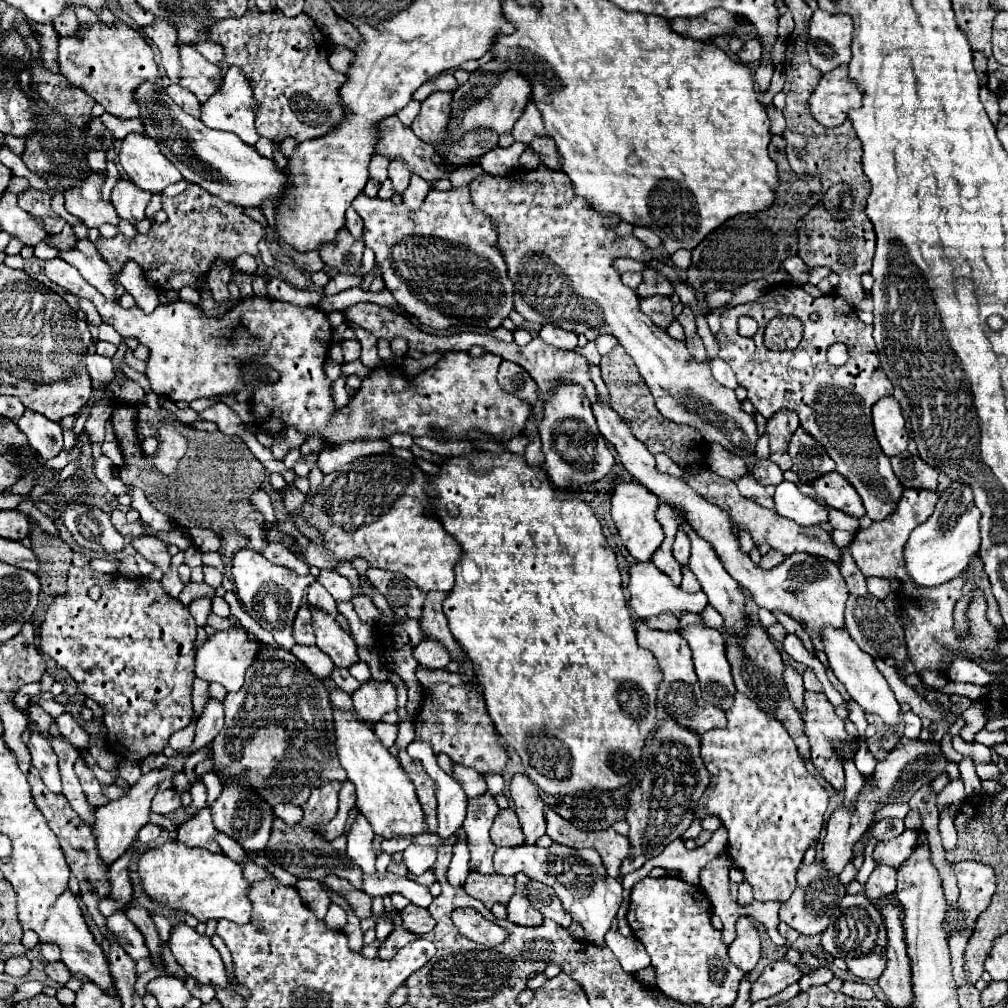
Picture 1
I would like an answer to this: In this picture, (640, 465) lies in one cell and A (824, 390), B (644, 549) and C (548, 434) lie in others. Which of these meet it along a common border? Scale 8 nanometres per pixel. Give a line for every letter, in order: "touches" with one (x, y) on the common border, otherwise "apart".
A: apart
B: touches (646, 488)
C: touches (602, 435)

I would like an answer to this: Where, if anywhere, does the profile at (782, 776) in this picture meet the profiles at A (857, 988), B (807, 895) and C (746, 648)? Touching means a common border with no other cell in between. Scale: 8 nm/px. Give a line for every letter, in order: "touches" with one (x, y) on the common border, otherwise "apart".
A: apart
B: touches (796, 884)
C: touches (776, 718)

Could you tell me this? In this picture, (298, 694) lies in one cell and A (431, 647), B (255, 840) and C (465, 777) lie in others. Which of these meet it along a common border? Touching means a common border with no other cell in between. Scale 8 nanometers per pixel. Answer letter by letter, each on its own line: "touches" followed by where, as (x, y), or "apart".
A: apart
B: touches (251, 791)
C: apart

